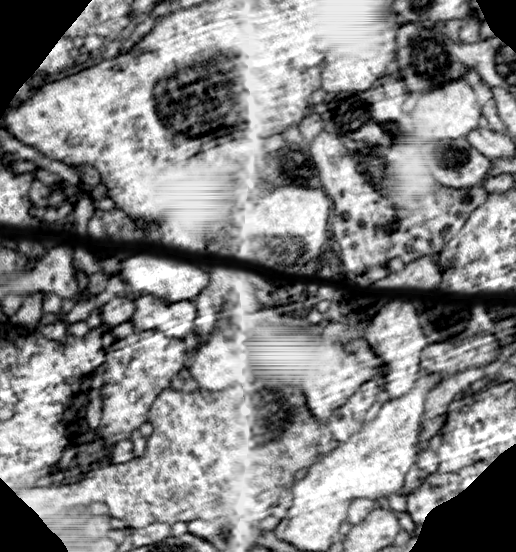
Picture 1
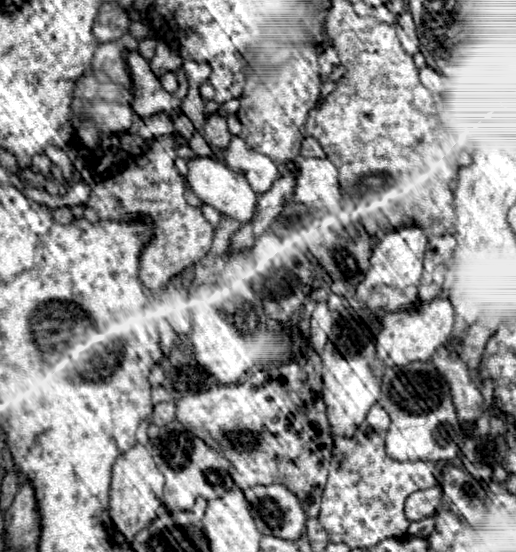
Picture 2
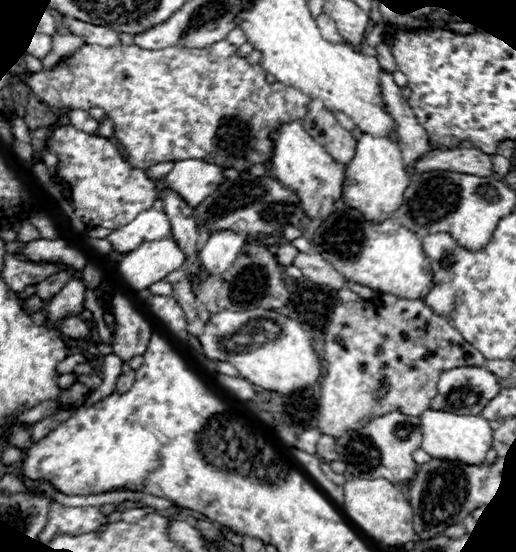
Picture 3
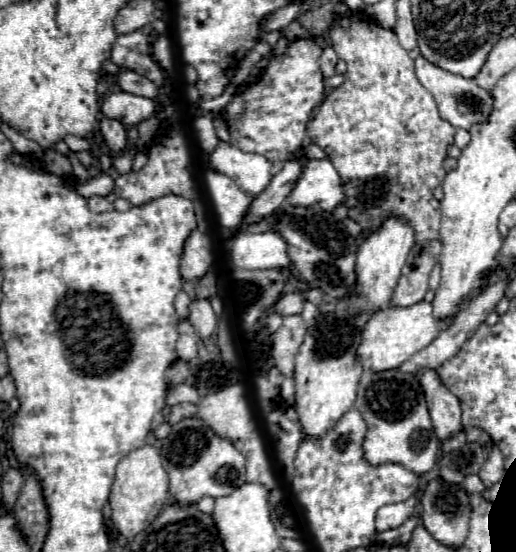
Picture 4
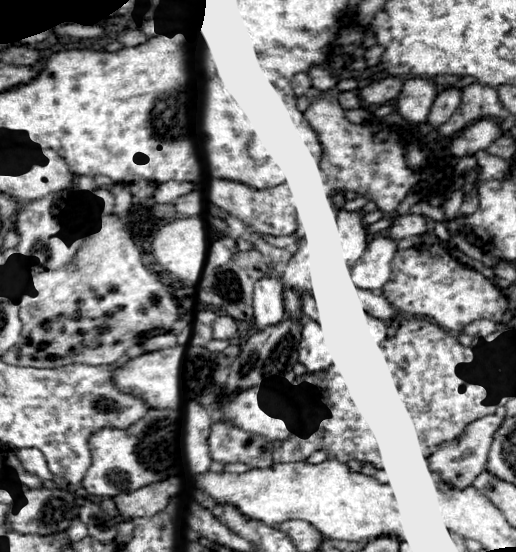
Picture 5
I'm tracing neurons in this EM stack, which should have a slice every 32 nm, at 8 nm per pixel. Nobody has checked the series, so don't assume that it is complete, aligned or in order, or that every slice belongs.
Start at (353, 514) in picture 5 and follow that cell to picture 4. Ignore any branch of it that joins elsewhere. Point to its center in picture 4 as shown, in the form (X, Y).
(491, 172)

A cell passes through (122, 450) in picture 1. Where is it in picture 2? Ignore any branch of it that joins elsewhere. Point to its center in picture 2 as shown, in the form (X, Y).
(329, 60)

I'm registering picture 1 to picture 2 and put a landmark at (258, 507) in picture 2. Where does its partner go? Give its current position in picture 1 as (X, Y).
(443, 151)

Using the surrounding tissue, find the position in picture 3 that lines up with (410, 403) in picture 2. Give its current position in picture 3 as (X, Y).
(443, 208)

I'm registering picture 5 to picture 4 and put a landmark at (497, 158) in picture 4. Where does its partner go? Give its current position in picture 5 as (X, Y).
(363, 512)

